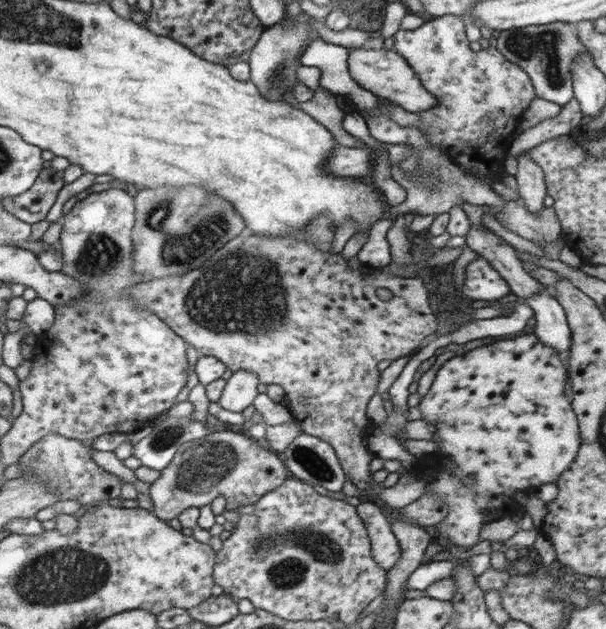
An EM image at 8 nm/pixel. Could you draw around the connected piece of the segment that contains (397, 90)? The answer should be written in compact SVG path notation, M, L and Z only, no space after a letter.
M360 48L349 49L348 68L350 76L363 88L378 97L391 100L411 112L425 111L435 107L440 101L421 83L415 70L409 62L394 50L385 48L363 50Z

